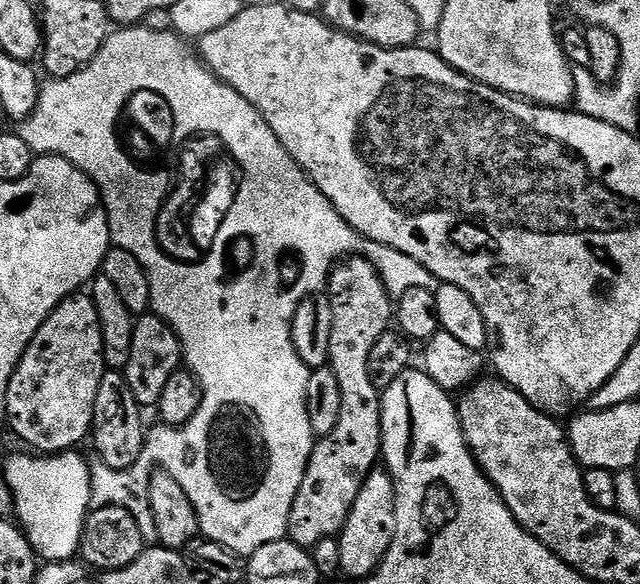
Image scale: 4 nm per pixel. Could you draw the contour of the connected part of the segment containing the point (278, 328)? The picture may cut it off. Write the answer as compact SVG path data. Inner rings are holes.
M123 27L115 32L108 36L107 42L103 44L98 55L81 71L77 71L72 77L48 80L40 88L37 107L33 111L33 115L29 115L27 120L22 122L21 132L25 143L29 143L29 147L36 155L50 155L69 159L77 168L85 171L85 175L89 175L89 179L93 179L93 183L99 188L100 197L103 198L103 206L107 212L107 222L109 223L112 242L118 248L137 255L137 263L141 263L141 267L145 267L149 287L151 288L150 312L154 313L156 317L165 319L165 323L169 323L169 327L173 327L173 331L183 348L183 359L186 368L190 369L192 375L199 380L203 398L201 399L201 407L197 407L197 415L193 415L193 419L189 419L189 423L178 427L162 423L156 424L156 429L152 433L150 430L146 434L143 442L143 457L147 459L152 457L153 460L159 461L158 468L164 473L173 475L173 479L177 479L177 483L181 483L181 488L185 490L185 495L189 495L189 503L193 503L195 508L195 514L199 520L199 532L202 536L209 541L221 543L221 547L225 547L233 554L249 555L253 551L257 551L257 547L265 547L265 543L281 541L287 537L289 511L293 511L293 499L297 499L301 479L305 479L307 464L311 458L311 452L315 449L317 440L313 427L309 423L309 411L305 403L305 390L309 387L311 370L307 368L305 363L301 363L301 355L297 355L291 338L293 315L297 311L299 304L306 297L322 294L328 284L331 271L335 268L337 262L340 259L347 259L352 255L358 254L360 250L362 256L373 263L373 267L378 271L379 278L385 283L385 287L392 298L398 299L401 295L405 295L405 291L413 291L413 287L425 287L425 291L435 291L439 288L441 282L429 270L421 267L421 263L417 263L417 259L413 259L388 245L364 240L364 238L360 237L358 231L335 210L331 200L315 186L311 178L307 176L306 171L293 160L289 155L289 151L285 151L281 139L277 139L277 135L273 135L269 123L265 123L265 119L259 114L257 107L253 107L253 103L249 103L249 99L245 99L237 91L233 91L233 87L229 87L221 78L216 77L210 69L204 66L198 56L192 53L191 57L190 51L187 50L188 42L184 38L174 32L158 33L146 27ZM236 134L241 142L242 158L244 159L243 166L241 166L244 183L241 186L241 195L237 195L235 200L235 209L231 209L231 217L227 217L222 231L216 231L214 239L209 243L211 250L209 255L205 255L205 259L191 261L190 263L183 259L174 261L173 258L169 257L171 255L169 255L168 250L160 247L160 234L155 232L155 225L159 221L159 212L169 188L167 169L165 166L158 165L155 162L155 153L163 153L166 149L173 148L175 137L229 135L234 138Z

